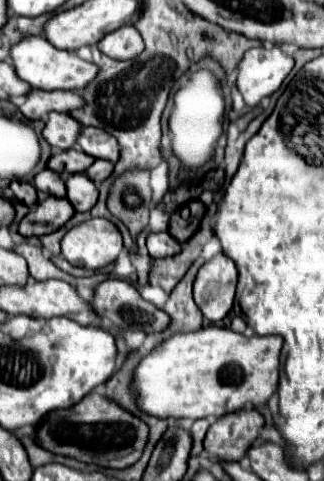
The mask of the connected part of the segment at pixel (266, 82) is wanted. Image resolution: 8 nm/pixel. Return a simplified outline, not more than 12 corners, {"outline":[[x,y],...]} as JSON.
{"outline":[[283,45],[253,47],[237,89],[249,107],[275,93],[295,59]]}

